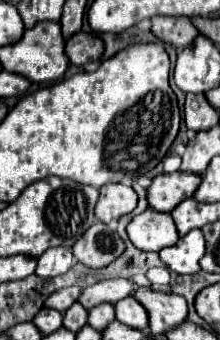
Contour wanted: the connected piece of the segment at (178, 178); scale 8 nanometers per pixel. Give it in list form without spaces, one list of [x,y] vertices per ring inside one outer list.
[[[179,170],[171,174],[159,174],[153,178],[153,184],[147,190],[147,202],[157,212],[171,212],[179,202],[191,198],[199,184],[201,176],[191,172]]]

